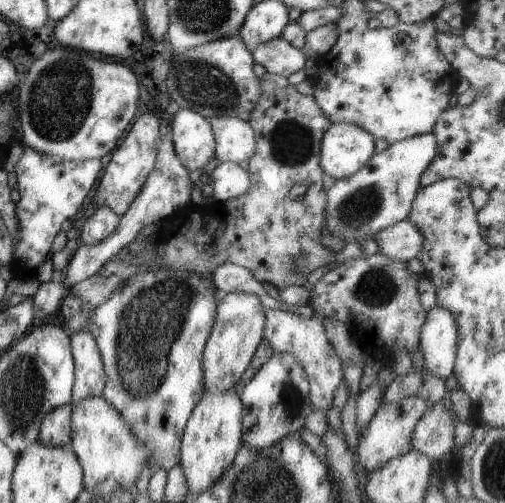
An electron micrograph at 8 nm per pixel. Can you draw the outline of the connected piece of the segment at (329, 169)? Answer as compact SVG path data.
M332 123L320 142L320 169L335 180L348 177L372 157L375 142L356 124Z

